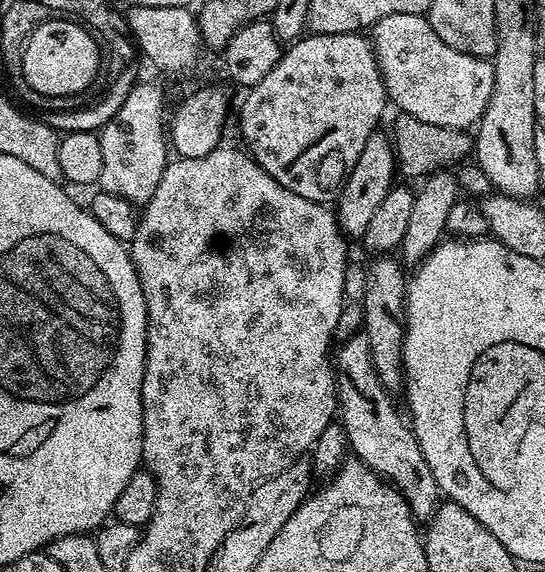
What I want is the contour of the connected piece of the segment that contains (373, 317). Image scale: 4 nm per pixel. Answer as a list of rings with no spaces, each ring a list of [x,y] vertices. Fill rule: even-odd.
[[[379,254],[374,257],[372,264],[366,265],[367,285],[362,298],[363,328],[369,338],[369,346],[373,354],[373,366],[388,390],[402,389],[403,379],[403,329],[404,325],[395,317],[395,312],[406,313],[407,310],[407,281],[403,276],[404,265],[391,254]]]

